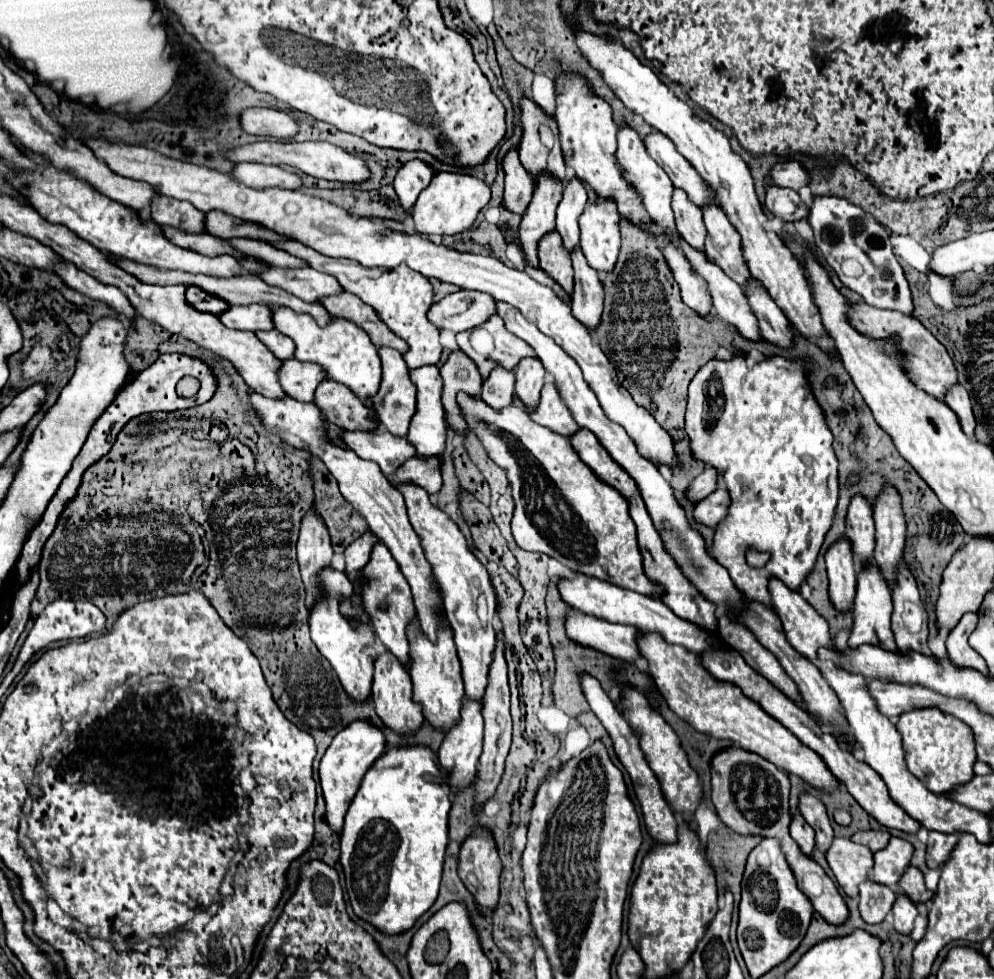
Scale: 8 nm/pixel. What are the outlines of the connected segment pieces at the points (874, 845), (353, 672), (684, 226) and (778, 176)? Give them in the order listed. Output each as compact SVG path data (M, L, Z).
M868 830L868 832L856 832L850 836L852 842L858 842L858 844L864 844L868 846L872 852L878 852L880 848L884 848L890 840L890 834L888 832L876 832L876 830Z
M334 568L320 572L320 584L324 586L324 598L316 602L316 610L310 614L310 632L312 642L320 650L320 654L330 662L330 666L336 670L338 680L354 702L366 702L372 694L372 676L374 676L374 660L378 656L376 648L376 634L368 622L358 622L358 628L354 626L354 620L348 620L340 614L340 598L346 598L352 594L352 584L344 572L338 572Z
M674 190L672 196L672 210L676 216L676 230L678 234L698 252L704 252L706 242L706 226L702 220L702 210L688 202L688 196L682 190Z
M790 160L790 162L778 162L772 166L772 170L768 172L768 178L772 180L772 186L782 186L782 188L792 188L792 190L800 190L802 186L808 184L808 174L802 168L800 162Z

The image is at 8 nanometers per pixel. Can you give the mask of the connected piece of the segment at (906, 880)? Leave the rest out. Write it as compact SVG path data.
M910 866L910 868L904 872L904 876L900 878L898 886L900 886L900 890L902 890L914 904L918 904L918 902L928 902L928 900L932 900L932 896L934 896L934 892L930 892L930 890L924 886L924 876L922 876L922 872L920 872L918 868L914 868L914 866Z

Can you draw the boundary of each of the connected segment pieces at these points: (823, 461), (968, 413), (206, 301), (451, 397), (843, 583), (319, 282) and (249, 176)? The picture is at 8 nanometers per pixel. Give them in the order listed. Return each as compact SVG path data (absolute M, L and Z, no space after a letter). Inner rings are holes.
M736 352L736 358L728 360L728 362L708 362L706 366L700 368L700 372L694 376L694 380L690 382L688 388L688 410L686 410L686 434L690 438L690 452L696 460L716 468L718 472L718 486L724 486L730 494L730 506L728 506L728 514L724 516L724 520L720 522L720 526L716 526L714 532L714 540L712 540L712 548L710 554L712 558L716 558L716 562L720 562L728 572L730 578L734 582L734 586L744 594L744 598L748 602L760 602L768 608L772 608L772 600L770 600L770 592L768 592L768 582L770 578L778 578L782 580L790 590L800 590L800 586L806 582L806 578L810 576L810 572L814 570L818 552L824 544L824 538L832 526L834 520L834 508L838 502L838 462L832 450L832 432L828 430L826 422L824 422L824 414L818 406L818 402L812 396L812 390L806 382L804 376L804 362L794 362L794 360L786 360L782 356L774 356L770 360L764 360L760 364L756 364L752 370L748 370L746 366L746 358L744 354ZM748 548L758 550L758 552L770 552L772 558L764 568L750 568L746 564L746 552Z
M954 384L952 388L948 388L944 402L954 410L954 414L960 420L960 426L964 430L966 436L974 436L974 428L976 428L976 420L972 414L972 404L970 404L970 394L966 392L964 386Z
M188 286L186 288L186 302L196 308L198 312L210 312L210 314L222 314L228 304L220 302L220 298L212 298L212 294L204 294L204 290L200 290L198 286Z
M460 350L450 354L448 362L440 368L440 374L444 380L442 402L444 402L444 410L446 410L446 420L458 436L466 436L468 424L460 412L460 406L456 402L456 394L466 392L468 396L478 398L480 390L482 390L482 378L476 370L476 364Z
M848 540L832 544L826 552L828 580L830 580L830 602L838 612L850 612L856 594L856 568Z
M268 264L268 270L260 274L260 278L276 288L282 288L294 296L298 296L304 302L316 302L322 296L340 294L340 284L336 278L328 274L320 274L312 270L310 266L304 268L278 268L274 264Z
M238 164L232 172L234 178L240 178L246 186L252 188L302 188L302 178L294 172L286 172L280 166L266 166L266 164Z

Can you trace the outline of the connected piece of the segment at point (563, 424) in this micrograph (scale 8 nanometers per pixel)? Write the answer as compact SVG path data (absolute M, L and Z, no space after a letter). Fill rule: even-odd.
M544 384L542 396L540 396L540 406L536 408L536 414L530 414L530 418L566 438L574 436L580 430L580 426L576 426L576 420L572 418L570 410L564 406L554 384Z

